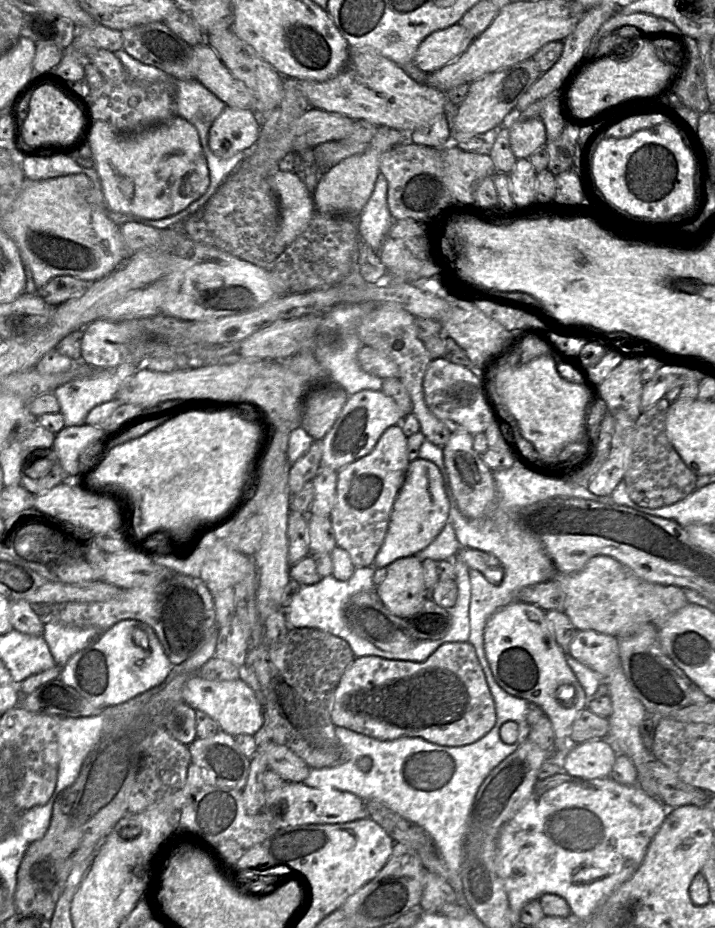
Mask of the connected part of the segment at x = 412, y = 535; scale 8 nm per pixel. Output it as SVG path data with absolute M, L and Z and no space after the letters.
M417 458L410 462L405 482L394 502L388 531L373 567L387 568L397 559L415 556L426 548L448 522L449 501L439 468L431 461Z

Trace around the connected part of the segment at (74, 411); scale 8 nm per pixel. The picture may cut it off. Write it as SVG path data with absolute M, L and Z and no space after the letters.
M96 370L90 378L72 380L53 391L67 427L85 424L89 412L114 399L119 390L114 370Z

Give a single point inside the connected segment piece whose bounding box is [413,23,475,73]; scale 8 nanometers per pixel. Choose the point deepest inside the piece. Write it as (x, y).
(441, 47)

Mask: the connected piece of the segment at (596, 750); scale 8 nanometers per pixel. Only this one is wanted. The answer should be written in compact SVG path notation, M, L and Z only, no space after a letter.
M607 739L589 740L568 749L562 760L562 770L585 780L607 778L616 757L616 749Z

